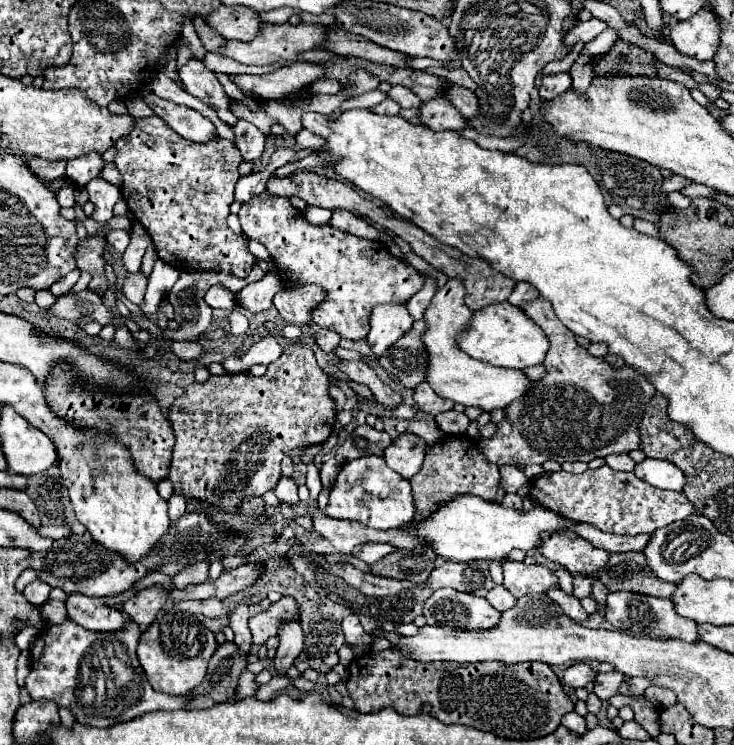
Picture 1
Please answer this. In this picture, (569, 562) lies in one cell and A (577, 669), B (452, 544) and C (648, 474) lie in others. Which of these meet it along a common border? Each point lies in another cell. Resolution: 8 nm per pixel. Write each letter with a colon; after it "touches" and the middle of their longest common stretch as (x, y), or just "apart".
A: apart
B: touches (555, 532)
C: apart

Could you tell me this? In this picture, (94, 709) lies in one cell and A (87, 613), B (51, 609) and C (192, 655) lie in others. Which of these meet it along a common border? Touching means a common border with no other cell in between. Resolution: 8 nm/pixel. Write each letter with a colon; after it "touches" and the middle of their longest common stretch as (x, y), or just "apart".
A: touches (94, 630)
B: touches (58, 622)
C: touches (147, 677)

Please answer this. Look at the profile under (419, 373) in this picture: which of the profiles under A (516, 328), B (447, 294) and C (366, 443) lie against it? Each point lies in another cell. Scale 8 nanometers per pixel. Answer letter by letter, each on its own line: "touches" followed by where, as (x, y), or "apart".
A: apart
B: touches (425, 348)
C: apart

